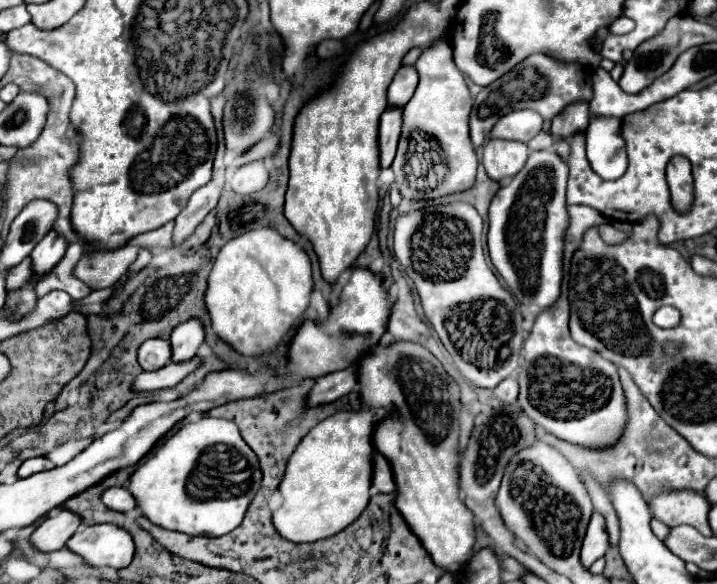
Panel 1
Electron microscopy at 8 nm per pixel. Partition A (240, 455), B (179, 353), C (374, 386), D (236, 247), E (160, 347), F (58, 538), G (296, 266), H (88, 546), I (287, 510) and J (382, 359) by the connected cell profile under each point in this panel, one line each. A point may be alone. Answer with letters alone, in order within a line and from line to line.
A
B
C J
D G
E
F
H
I

